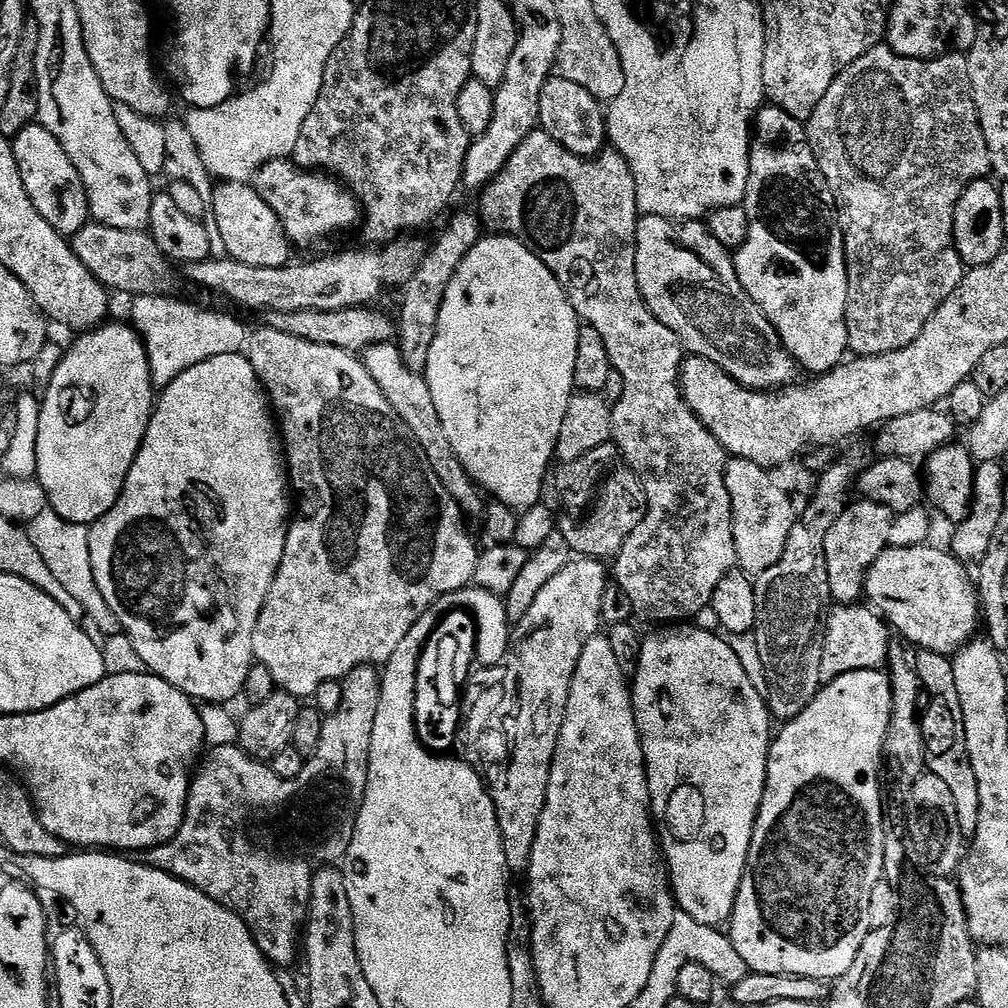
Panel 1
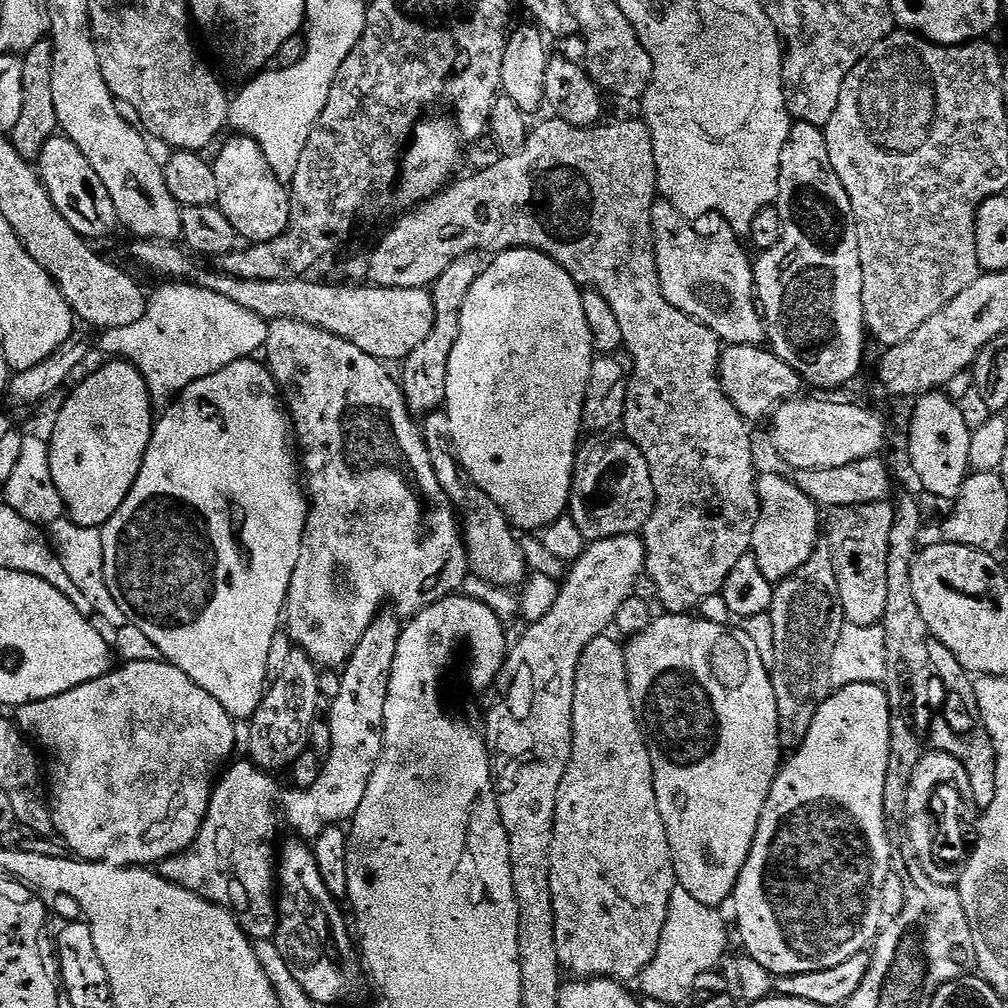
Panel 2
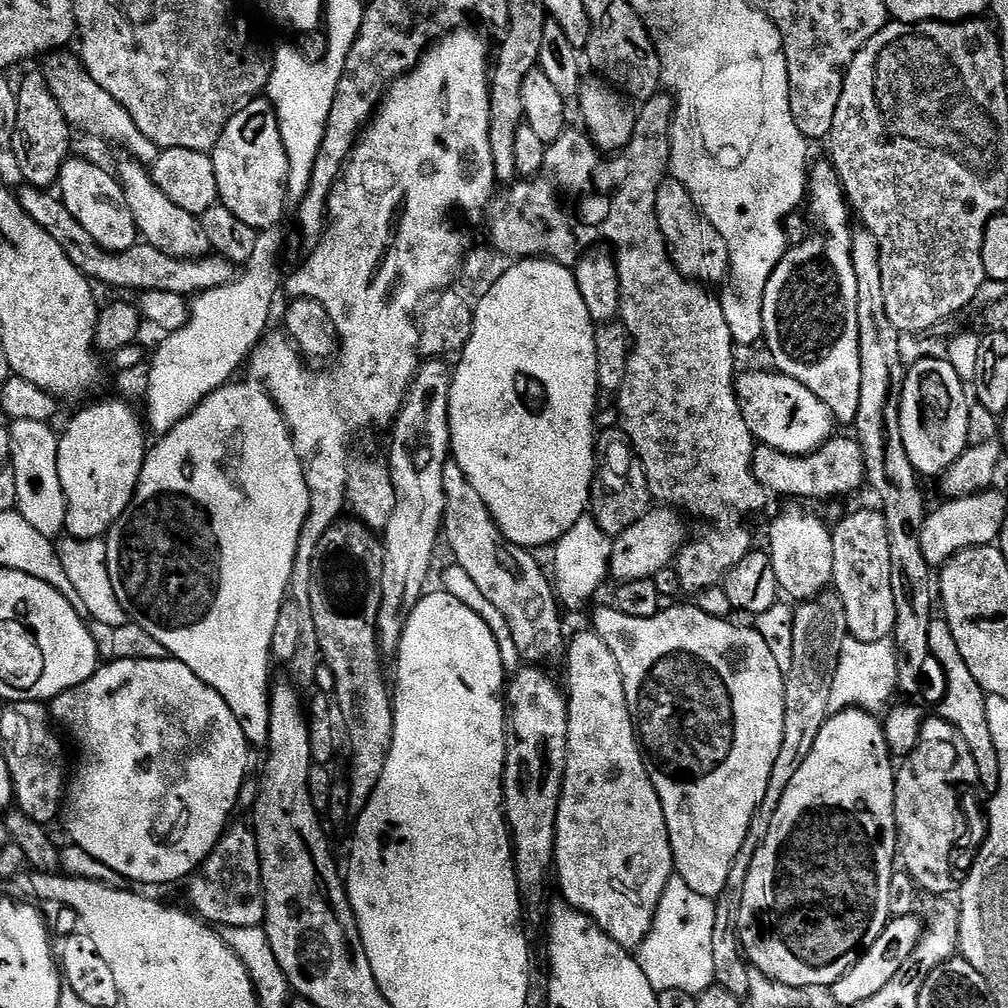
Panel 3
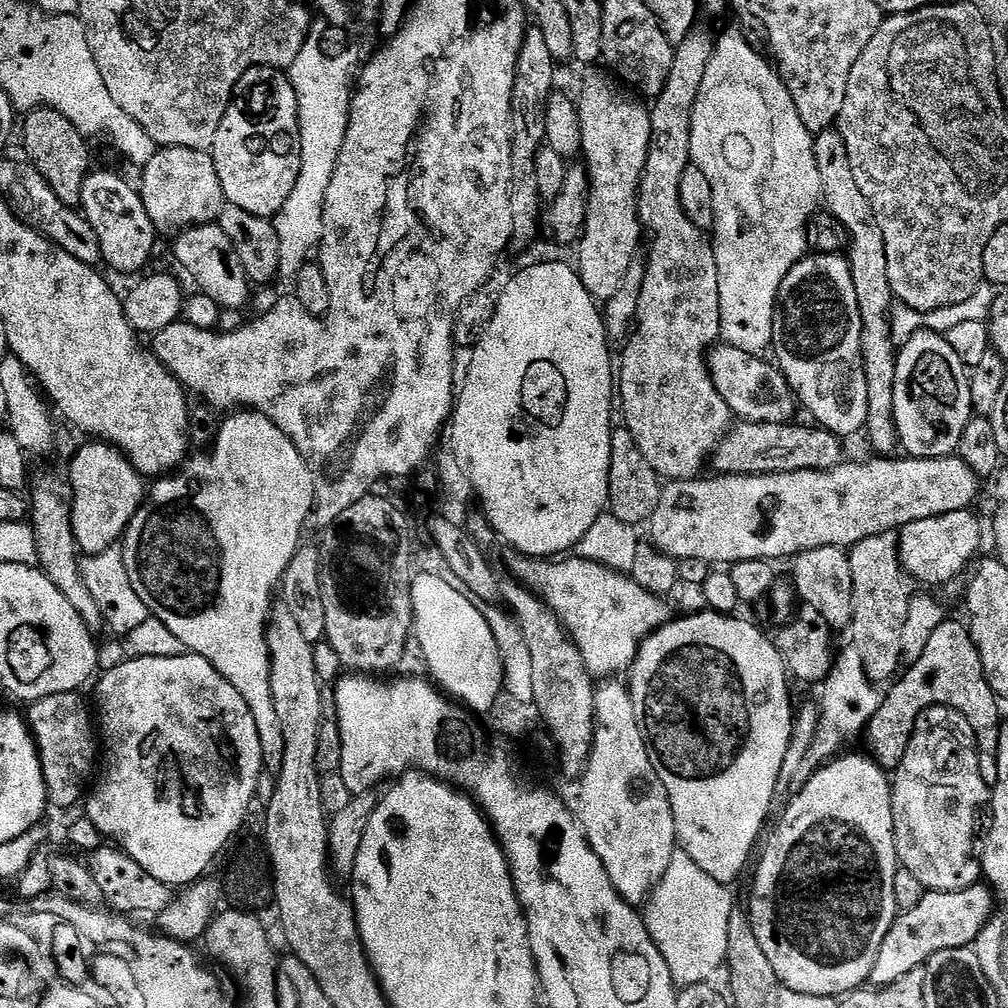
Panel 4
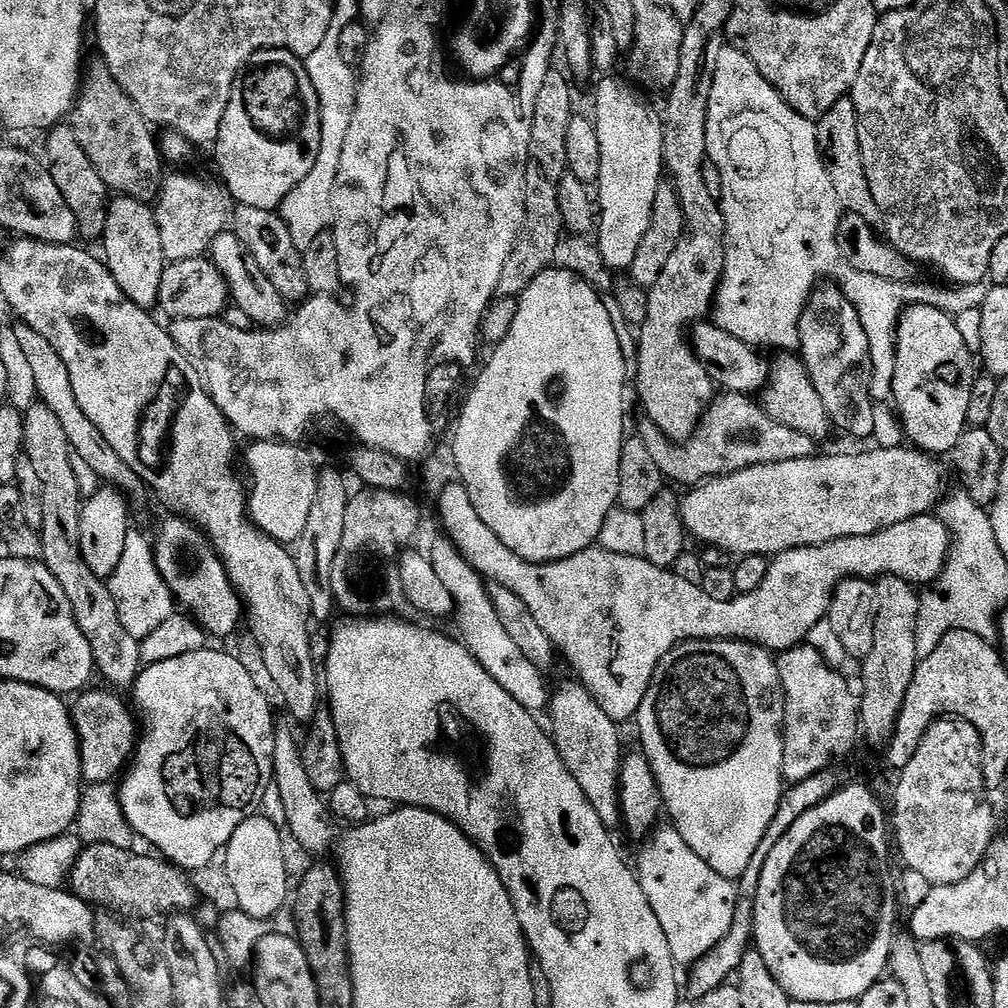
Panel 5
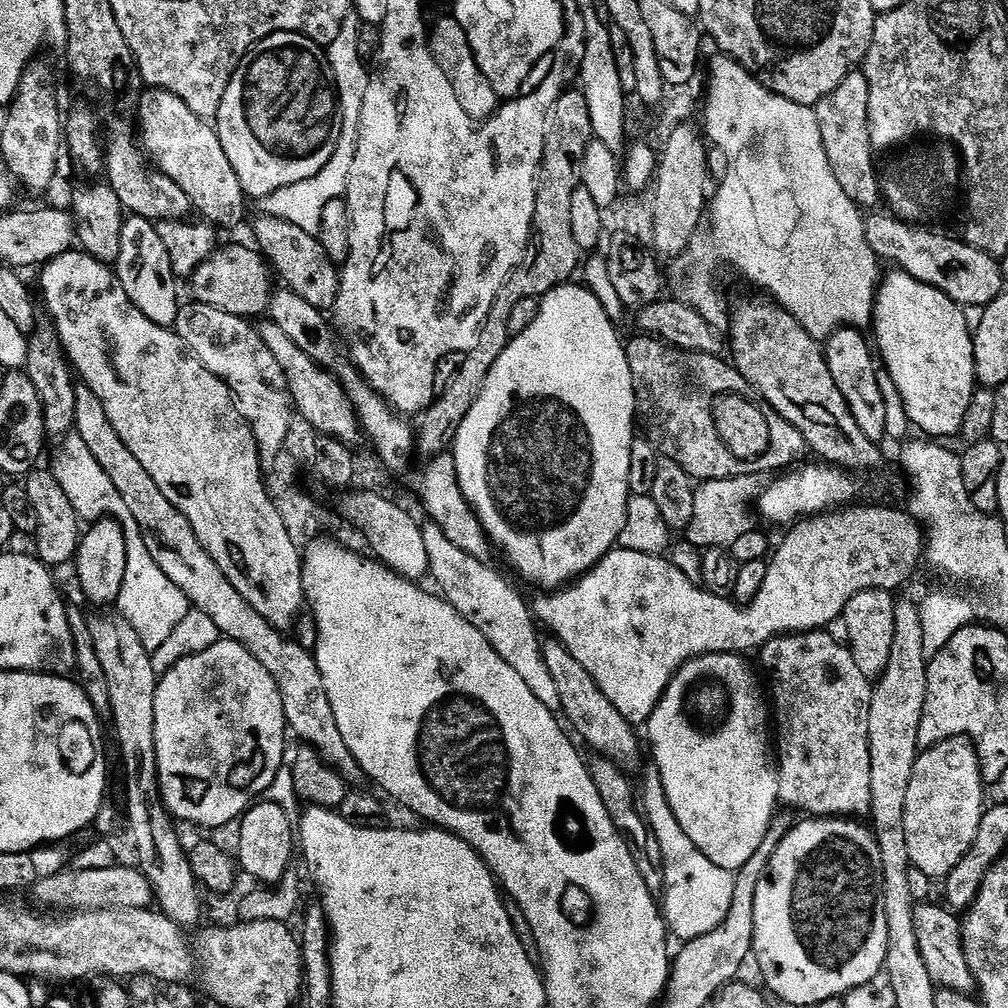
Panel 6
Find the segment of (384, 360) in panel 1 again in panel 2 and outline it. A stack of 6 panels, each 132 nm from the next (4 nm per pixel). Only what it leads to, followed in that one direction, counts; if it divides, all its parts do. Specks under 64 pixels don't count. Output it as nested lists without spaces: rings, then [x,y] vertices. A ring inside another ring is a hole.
[[[437,410],[427,413],[423,420],[424,441],[434,470],[438,474],[438,482],[442,482],[456,510],[460,530],[464,537],[464,549],[468,552],[469,569],[486,582],[500,588],[511,589],[514,586],[512,584],[523,585],[530,568],[524,561],[524,552],[520,549],[519,542],[516,541],[517,533],[508,523],[503,510],[462,471],[454,455],[452,437],[448,435],[450,418],[447,411]]]

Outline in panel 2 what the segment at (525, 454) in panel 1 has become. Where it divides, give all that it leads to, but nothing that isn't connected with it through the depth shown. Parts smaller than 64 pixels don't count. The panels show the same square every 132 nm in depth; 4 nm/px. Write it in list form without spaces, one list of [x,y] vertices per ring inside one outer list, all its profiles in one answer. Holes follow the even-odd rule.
[[[512,248],[509,252],[495,253],[487,261],[484,271],[474,282],[474,286],[470,286],[466,294],[466,302],[462,302],[458,340],[454,342],[454,350],[450,350],[450,362],[446,370],[446,398],[443,407],[450,418],[448,435],[452,437],[454,455],[461,469],[469,480],[476,483],[503,510],[505,518],[513,529],[521,533],[532,532],[535,528],[544,530],[569,511],[568,500],[572,497],[572,471],[576,465],[578,445],[581,443],[581,416],[584,409],[586,382],[590,378],[593,359],[592,335],[590,326],[586,322],[586,310],[582,306],[581,285],[577,284],[574,278],[570,278],[570,274],[566,274],[566,270],[558,266],[558,262],[554,262],[546,254],[535,252],[532,248]]]

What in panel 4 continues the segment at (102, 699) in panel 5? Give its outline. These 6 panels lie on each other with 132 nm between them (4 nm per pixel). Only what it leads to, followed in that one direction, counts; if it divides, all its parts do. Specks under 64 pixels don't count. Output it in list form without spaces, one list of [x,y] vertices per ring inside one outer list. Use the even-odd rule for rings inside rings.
[[[79,691],[50,694],[27,705],[26,719],[36,741],[40,764],[44,767],[48,803],[53,809],[72,808],[79,800],[81,803],[89,787],[92,767],[98,764],[98,732],[94,727],[94,716],[89,701],[87,704],[80,695]]]

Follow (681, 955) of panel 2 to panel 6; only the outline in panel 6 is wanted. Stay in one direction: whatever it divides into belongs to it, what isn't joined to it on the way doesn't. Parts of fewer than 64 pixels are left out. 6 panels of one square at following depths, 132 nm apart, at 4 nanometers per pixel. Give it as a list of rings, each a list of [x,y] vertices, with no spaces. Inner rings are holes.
[[[648,766],[648,769],[644,772],[642,815],[647,823],[651,839],[654,844],[656,840],[657,846],[660,847],[661,857],[659,856],[659,859],[662,861],[662,915],[669,933],[675,939],[677,936],[680,942],[687,942],[710,934],[723,922],[727,916],[727,911],[730,910],[731,899],[734,896],[735,875],[722,870],[722,866],[714,866],[714,862],[710,862],[710,858],[706,858],[706,854],[702,854],[702,850],[698,850],[698,846],[694,846],[694,842],[690,842],[690,838],[686,838],[682,826],[678,826],[678,818],[674,818],[674,810],[670,810],[670,802],[664,793],[660,772],[655,766]]]

